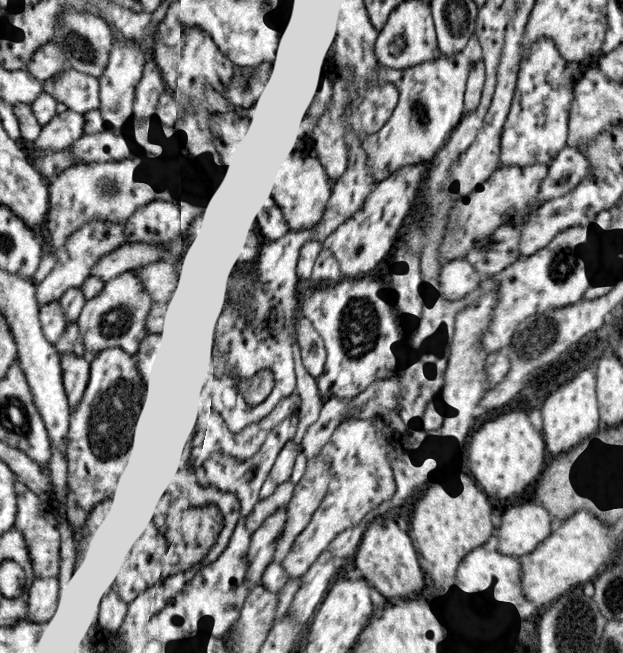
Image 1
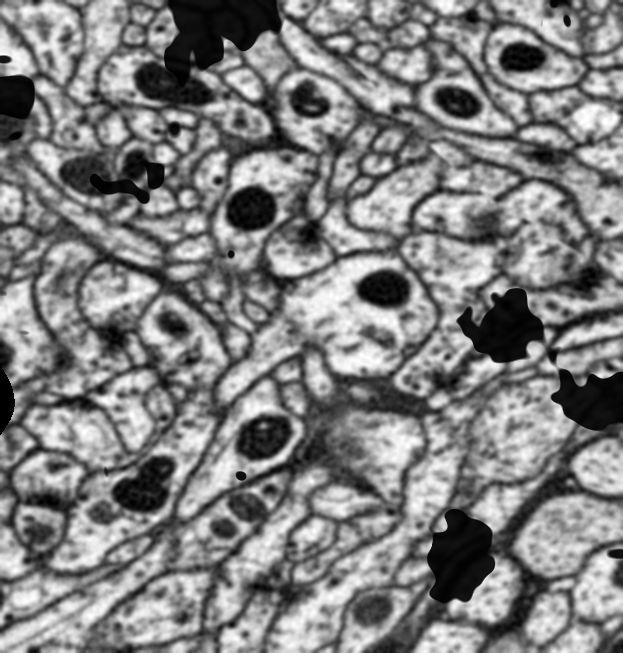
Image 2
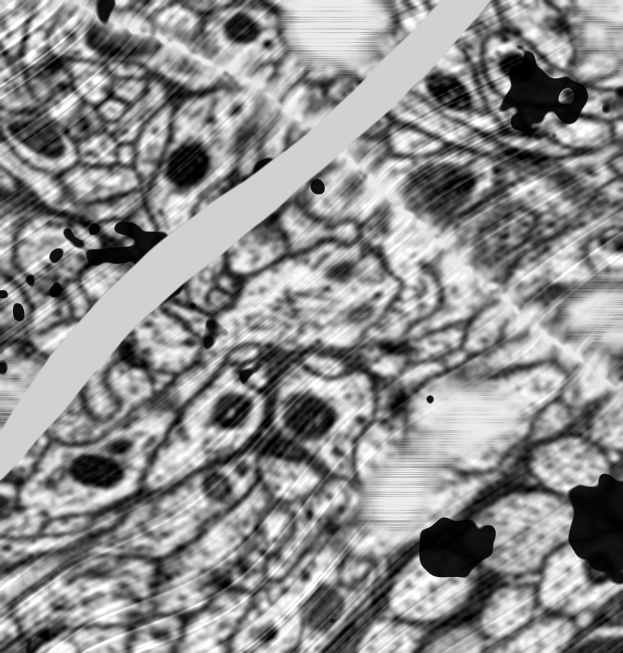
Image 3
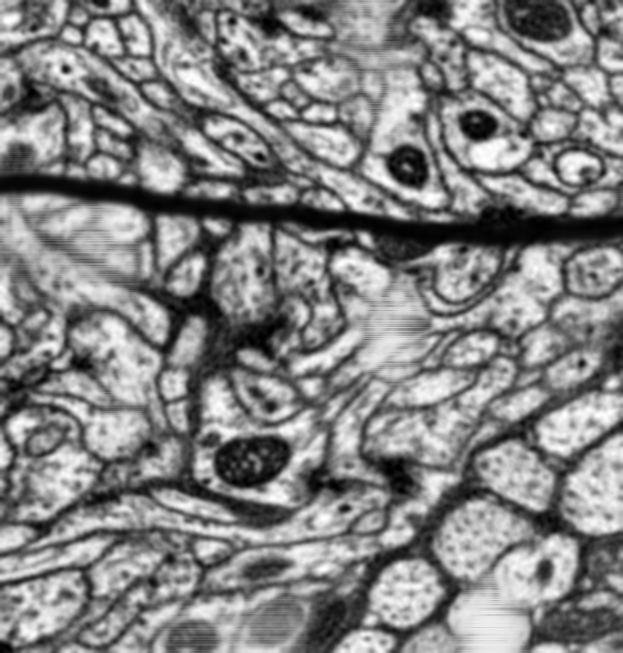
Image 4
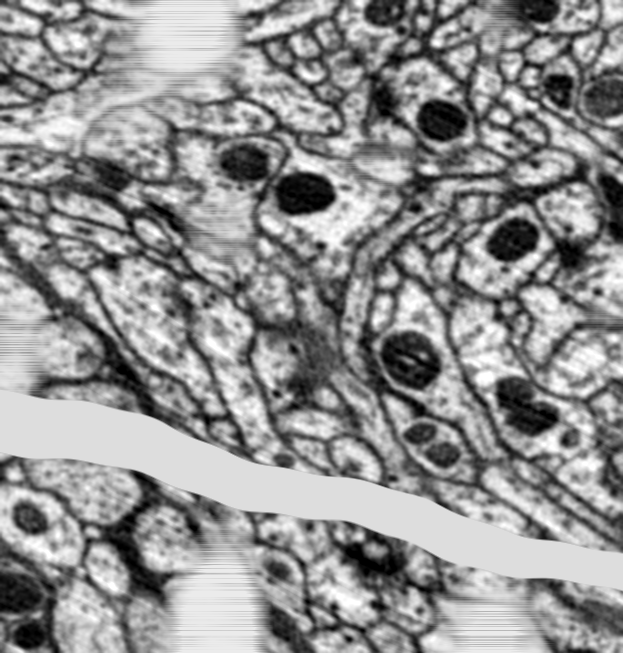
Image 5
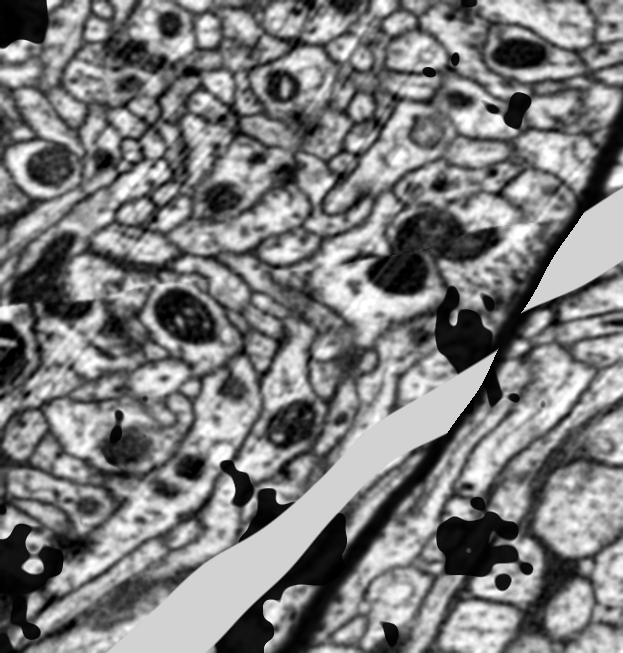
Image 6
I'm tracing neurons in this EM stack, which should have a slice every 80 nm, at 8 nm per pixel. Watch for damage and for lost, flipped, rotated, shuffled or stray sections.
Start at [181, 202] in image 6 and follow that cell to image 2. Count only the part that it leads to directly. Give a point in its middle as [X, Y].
[167, 231]

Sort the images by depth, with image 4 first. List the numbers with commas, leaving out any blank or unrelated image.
4, 1, 3, 2, 5, 6

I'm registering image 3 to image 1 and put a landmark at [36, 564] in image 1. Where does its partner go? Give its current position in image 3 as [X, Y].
[595, 127]

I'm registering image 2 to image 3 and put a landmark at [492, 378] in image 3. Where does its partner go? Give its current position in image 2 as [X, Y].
[533, 395]

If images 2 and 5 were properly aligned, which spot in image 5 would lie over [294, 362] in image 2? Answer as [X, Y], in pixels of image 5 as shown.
[390, 273]

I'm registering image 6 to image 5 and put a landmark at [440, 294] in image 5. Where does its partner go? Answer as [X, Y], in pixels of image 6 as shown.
[260, 371]

